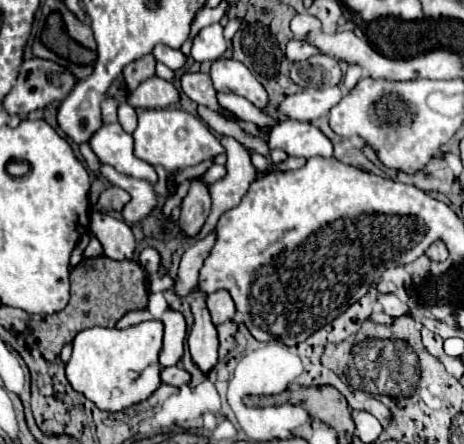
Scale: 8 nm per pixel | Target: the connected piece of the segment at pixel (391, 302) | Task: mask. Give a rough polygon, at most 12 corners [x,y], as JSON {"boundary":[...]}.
{"boundary":[[394,293],[378,301],[390,317],[410,315],[408,303]]}

